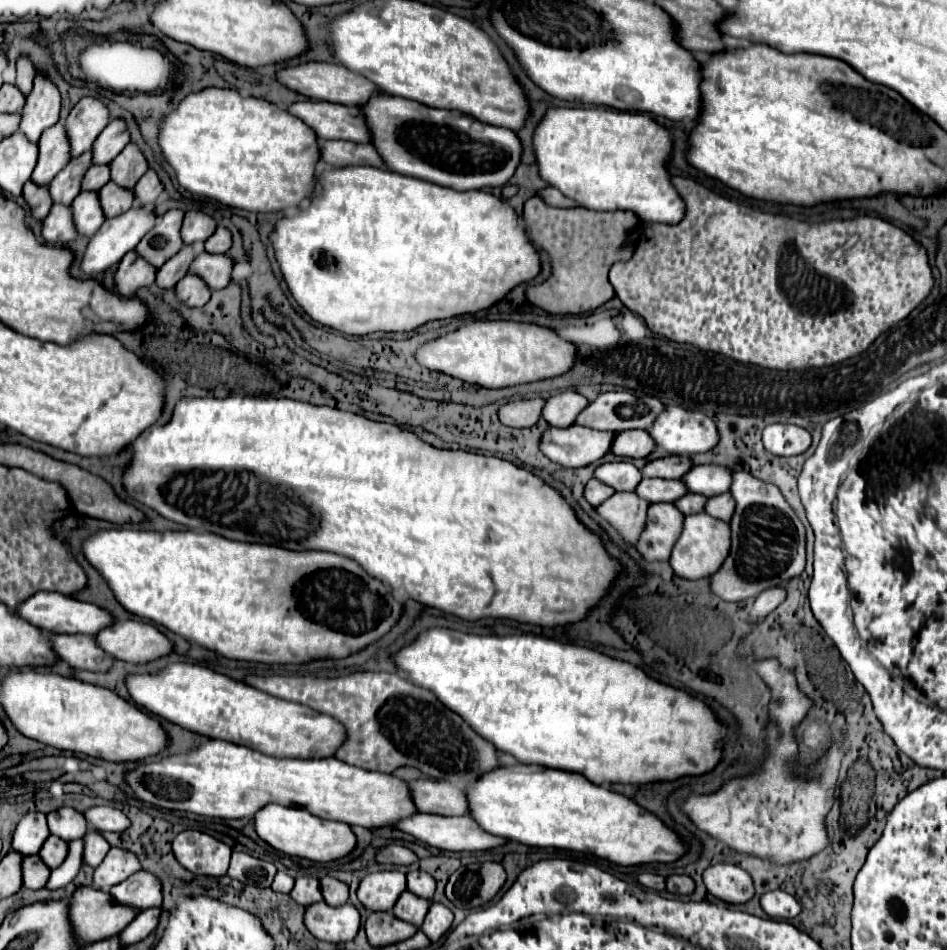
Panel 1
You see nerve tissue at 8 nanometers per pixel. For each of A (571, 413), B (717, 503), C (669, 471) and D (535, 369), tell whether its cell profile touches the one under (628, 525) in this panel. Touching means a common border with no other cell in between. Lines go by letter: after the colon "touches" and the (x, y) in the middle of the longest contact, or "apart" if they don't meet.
A: apart
B: apart
C: apart
D: apart

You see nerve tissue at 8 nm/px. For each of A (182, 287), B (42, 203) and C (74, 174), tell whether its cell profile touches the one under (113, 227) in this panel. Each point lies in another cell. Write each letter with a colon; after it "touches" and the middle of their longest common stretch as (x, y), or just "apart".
A: apart
B: apart
C: apart

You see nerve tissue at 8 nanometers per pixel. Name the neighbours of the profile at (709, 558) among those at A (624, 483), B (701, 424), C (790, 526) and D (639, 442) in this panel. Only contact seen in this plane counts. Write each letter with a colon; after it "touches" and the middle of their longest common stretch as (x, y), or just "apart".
A: apart
B: apart
C: touches (727, 553)
D: apart

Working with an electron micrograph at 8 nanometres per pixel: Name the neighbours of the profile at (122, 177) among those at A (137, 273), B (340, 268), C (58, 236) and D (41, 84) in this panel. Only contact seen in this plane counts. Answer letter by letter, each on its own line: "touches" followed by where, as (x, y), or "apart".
A: apart
B: apart
C: apart
D: apart

